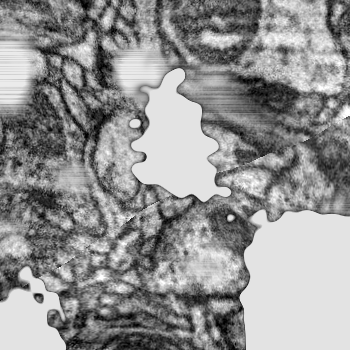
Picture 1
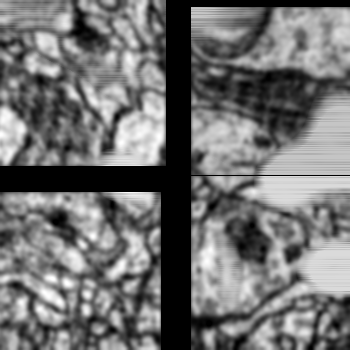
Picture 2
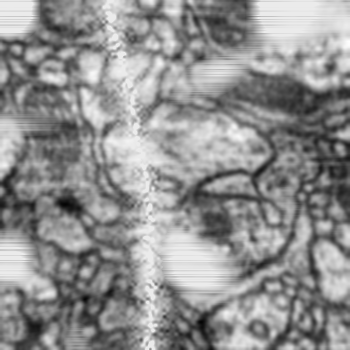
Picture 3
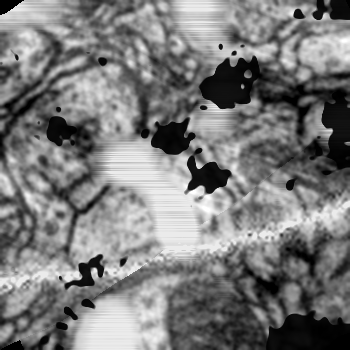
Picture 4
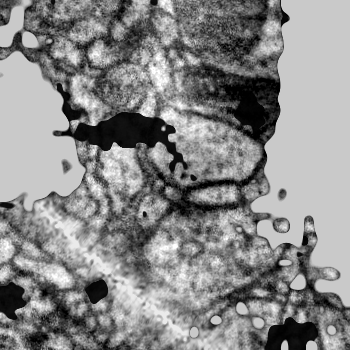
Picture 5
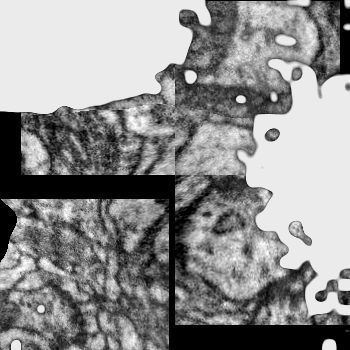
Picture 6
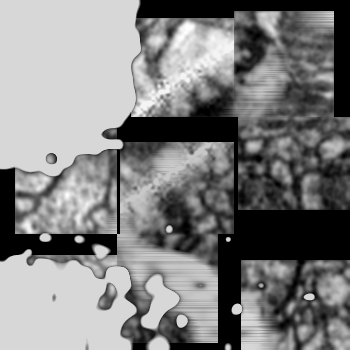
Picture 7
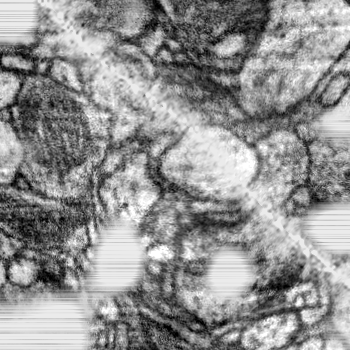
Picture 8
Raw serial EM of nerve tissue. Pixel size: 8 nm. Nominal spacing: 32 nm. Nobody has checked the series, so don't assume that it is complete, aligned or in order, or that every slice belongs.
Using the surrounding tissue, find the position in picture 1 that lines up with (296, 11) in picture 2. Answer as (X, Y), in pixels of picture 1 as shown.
(279, 27)

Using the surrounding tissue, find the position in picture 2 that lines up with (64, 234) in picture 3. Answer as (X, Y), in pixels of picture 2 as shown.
(61, 252)

